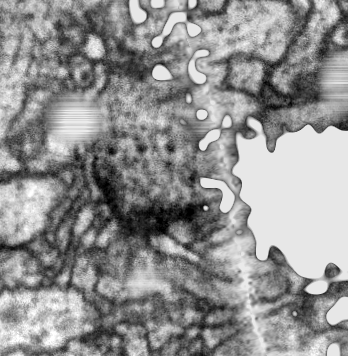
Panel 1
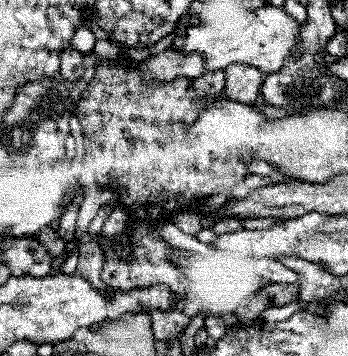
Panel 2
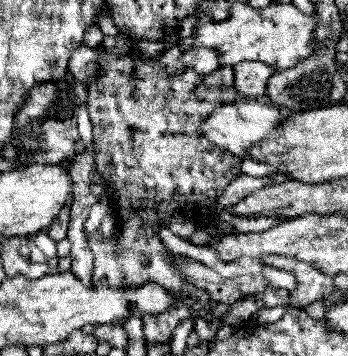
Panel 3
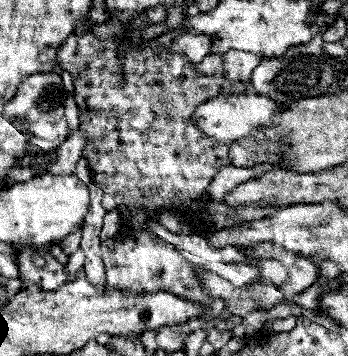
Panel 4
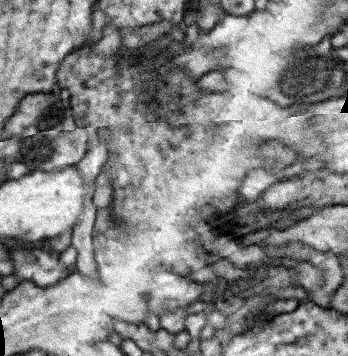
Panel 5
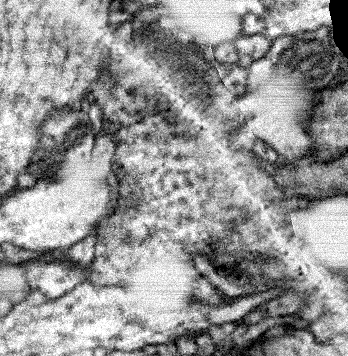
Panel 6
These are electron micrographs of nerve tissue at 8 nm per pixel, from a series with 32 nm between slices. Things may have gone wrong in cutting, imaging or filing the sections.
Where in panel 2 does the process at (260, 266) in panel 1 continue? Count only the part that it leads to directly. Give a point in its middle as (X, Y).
(272, 271)

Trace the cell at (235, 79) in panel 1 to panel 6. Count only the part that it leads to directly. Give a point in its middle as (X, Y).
(249, 50)

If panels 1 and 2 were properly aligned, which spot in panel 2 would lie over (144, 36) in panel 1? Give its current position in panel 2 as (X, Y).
(133, 29)

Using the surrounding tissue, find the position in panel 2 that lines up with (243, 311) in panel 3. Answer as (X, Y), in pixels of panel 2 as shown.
(251, 309)

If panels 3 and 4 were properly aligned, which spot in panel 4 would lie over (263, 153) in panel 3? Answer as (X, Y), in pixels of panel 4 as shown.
(250, 143)

